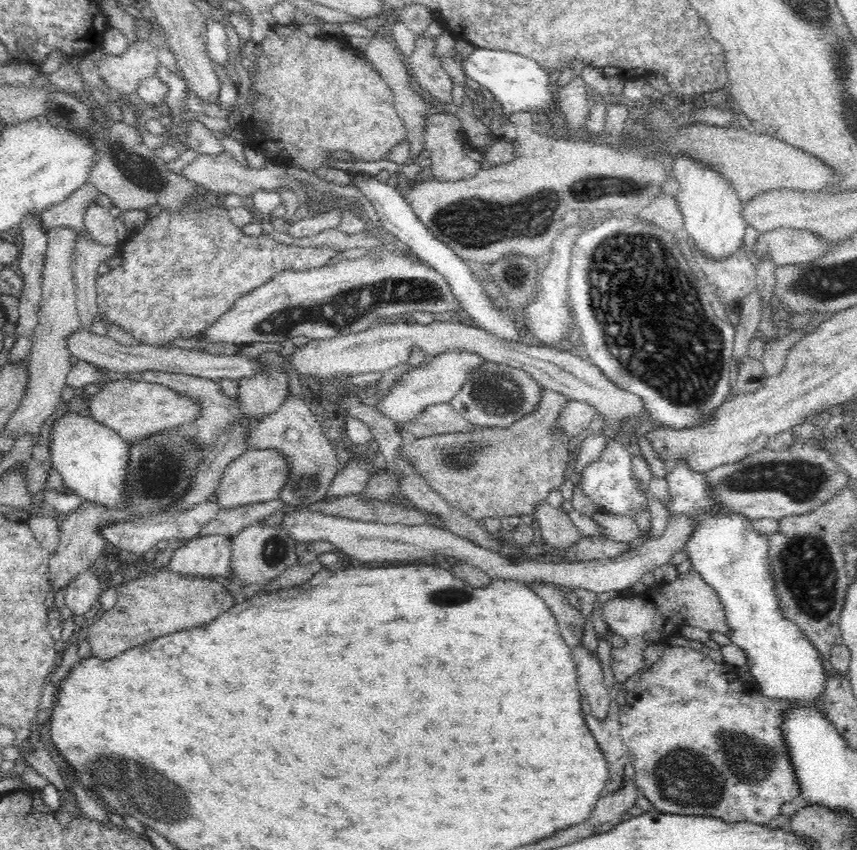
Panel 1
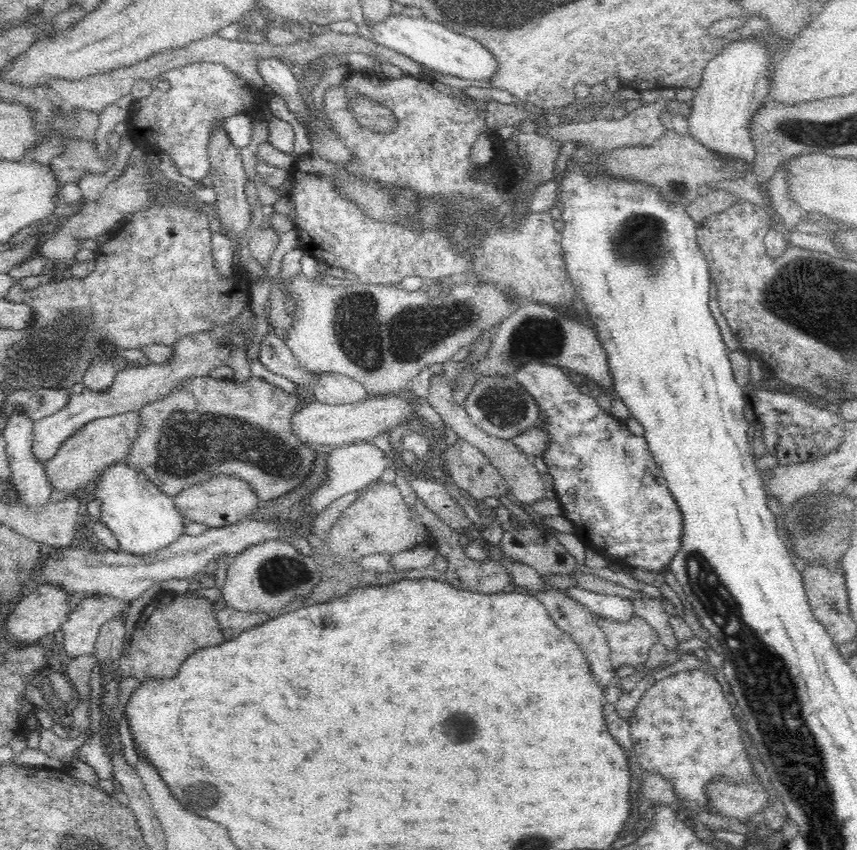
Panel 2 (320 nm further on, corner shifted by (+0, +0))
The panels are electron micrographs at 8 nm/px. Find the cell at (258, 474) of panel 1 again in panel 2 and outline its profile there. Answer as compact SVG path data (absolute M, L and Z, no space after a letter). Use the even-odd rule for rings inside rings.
M219 475L210 480L185 488L173 497L176 508L186 521L199 522L212 528L220 528L246 519L260 501L252 487L233 475Z

